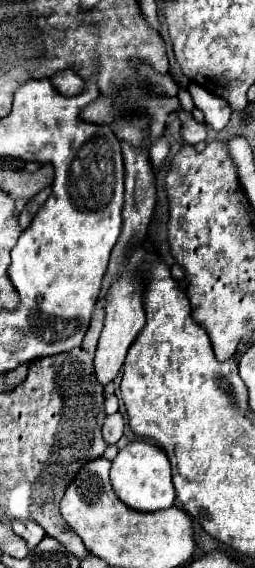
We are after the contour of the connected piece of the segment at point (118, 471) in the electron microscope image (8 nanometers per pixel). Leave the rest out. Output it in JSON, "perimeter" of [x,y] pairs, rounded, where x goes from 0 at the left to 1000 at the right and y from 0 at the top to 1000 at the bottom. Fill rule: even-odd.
{"perimeter":[[[522,776],[459,798],[435,822],[435,854],[451,871],[529,900],[600,903],[671,893],[686,882],[686,861],[671,850],[671,815],[616,783],[576,776]]]}

